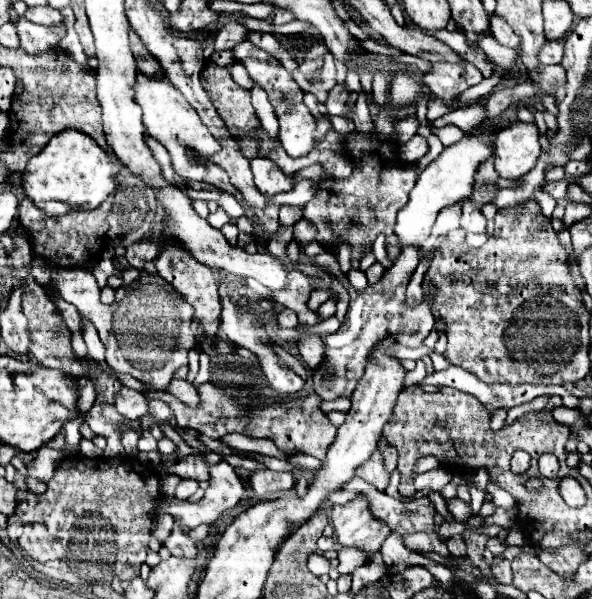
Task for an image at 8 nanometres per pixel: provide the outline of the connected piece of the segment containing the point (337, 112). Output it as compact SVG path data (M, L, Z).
M336 84L336 86L328 92L326 108L328 108L328 114L330 114L330 116L344 116L344 114L352 116L352 110L348 110L346 104L344 104L346 98L348 98L348 94L350 94L350 92L346 92L346 88L340 86L340 84Z

